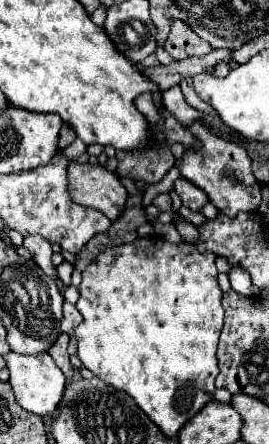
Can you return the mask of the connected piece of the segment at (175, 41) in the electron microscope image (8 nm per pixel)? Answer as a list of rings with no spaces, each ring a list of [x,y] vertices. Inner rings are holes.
[[[172,21],[172,31],[164,49],[174,57],[174,61],[182,61],[188,57],[204,57],[212,51],[212,47],[204,43],[204,39],[200,39],[186,23],[180,21]]]

